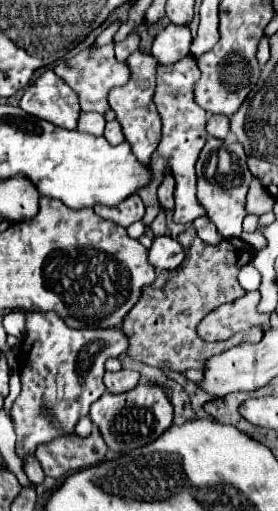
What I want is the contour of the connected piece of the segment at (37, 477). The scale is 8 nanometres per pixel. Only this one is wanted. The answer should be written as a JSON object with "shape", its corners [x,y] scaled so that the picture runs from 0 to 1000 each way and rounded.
{"shape":[[[94,890],[86,894],[94,898],[94,910],[86,910],[86,922],[94,922],[94,930],[101,930],[101,937],[108,941],[122,941],[122,949],[144,949],[151,941],[158,941],[158,922],[151,922],[151,914],[144,914],[144,902],[122,894],[122,890]]]}

